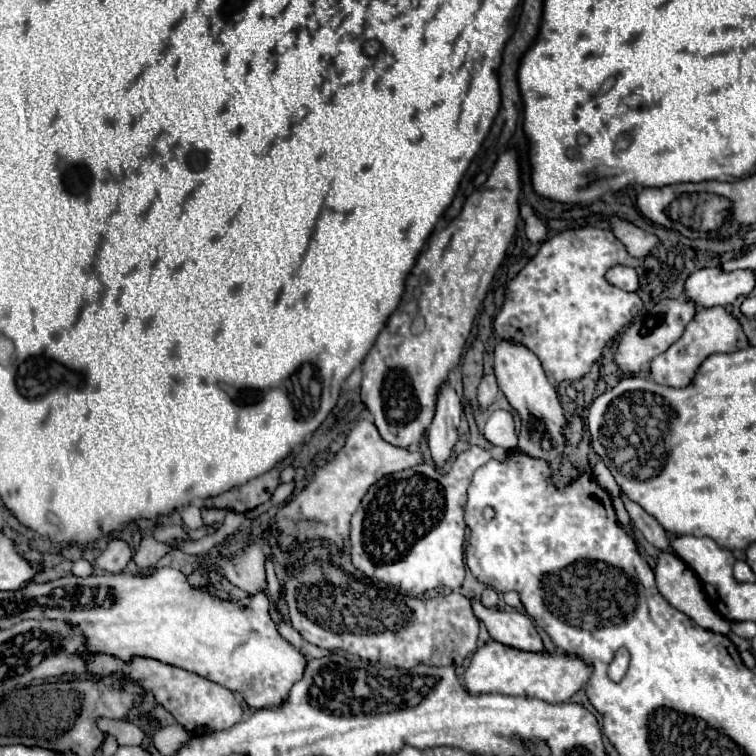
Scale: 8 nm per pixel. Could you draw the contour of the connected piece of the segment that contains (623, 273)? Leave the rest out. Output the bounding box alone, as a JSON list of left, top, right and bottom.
[605,266,639,292]

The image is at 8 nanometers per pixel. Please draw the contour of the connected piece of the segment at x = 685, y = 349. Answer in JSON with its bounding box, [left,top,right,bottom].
[651,306,749,388]

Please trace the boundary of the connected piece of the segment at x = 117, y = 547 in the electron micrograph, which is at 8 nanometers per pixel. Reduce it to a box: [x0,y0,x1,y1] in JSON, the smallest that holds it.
[97,536,131,572]

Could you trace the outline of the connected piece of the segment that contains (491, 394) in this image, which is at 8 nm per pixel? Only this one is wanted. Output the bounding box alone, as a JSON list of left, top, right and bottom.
[479,376,499,408]

